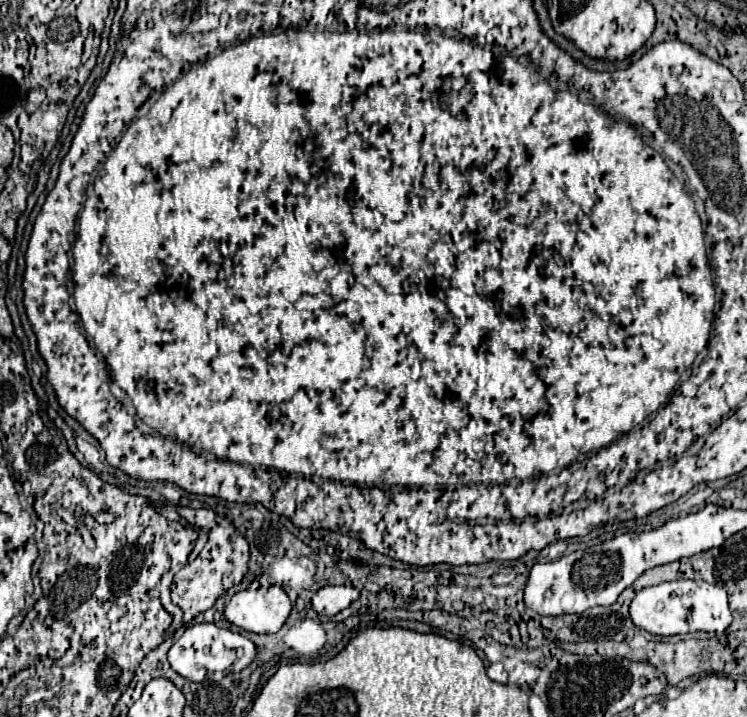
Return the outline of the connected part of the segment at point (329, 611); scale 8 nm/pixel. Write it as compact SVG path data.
M323 586L313 596L313 610L319 616L335 616L357 598L357 590L349 586Z

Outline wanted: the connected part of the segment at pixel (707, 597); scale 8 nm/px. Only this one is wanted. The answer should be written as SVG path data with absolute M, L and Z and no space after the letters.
M675 580L643 588L635 594L629 614L635 626L657 636L675 636L687 632L715 632L721 634L731 624L731 610L727 606L727 592L703 580Z

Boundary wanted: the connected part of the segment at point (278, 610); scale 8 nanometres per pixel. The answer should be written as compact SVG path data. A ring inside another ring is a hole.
M281 586L241 590L225 604L225 618L241 630L275 634L287 620L291 602Z

